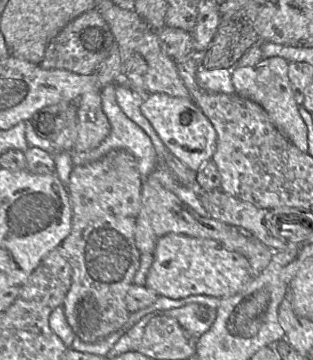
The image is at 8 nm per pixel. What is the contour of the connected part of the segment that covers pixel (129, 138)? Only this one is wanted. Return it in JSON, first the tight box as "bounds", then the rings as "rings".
{"bounds":[71,84,159,181],"rings":[[[115,84],[107,85],[101,92],[102,110],[106,115],[111,131],[108,137],[95,149],[87,152],[77,153],[71,151],[72,161],[74,166],[86,165],[102,159],[105,155],[113,150],[125,150],[132,154],[137,161],[139,173],[143,181],[159,165],[159,160],[155,152],[154,146],[148,135],[135,123],[126,117],[118,106],[115,98]]]}

